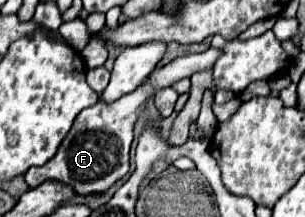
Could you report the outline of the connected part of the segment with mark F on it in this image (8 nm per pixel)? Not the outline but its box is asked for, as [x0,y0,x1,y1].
[24,47,222,195]

